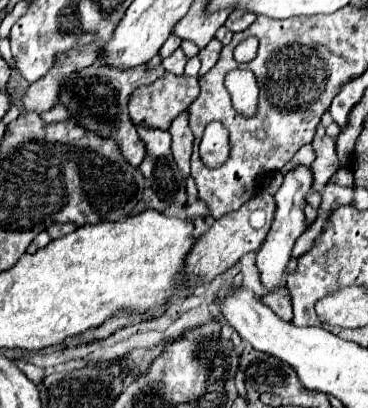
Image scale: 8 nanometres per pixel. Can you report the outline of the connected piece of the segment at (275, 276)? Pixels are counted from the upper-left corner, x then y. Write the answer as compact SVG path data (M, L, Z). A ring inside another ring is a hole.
M305 166L295 168L293 172L285 174L285 182L279 188L279 192L275 194L277 200L277 210L275 210L275 218L271 224L271 230L263 242L263 246L257 250L257 268L259 268L259 276L261 276L261 284L267 288L267 292L271 290L279 290L285 288L285 272L287 272L287 264L291 260L291 248L295 244L295 240L309 228L309 222L303 214L303 206L305 196L311 192L311 172Z

